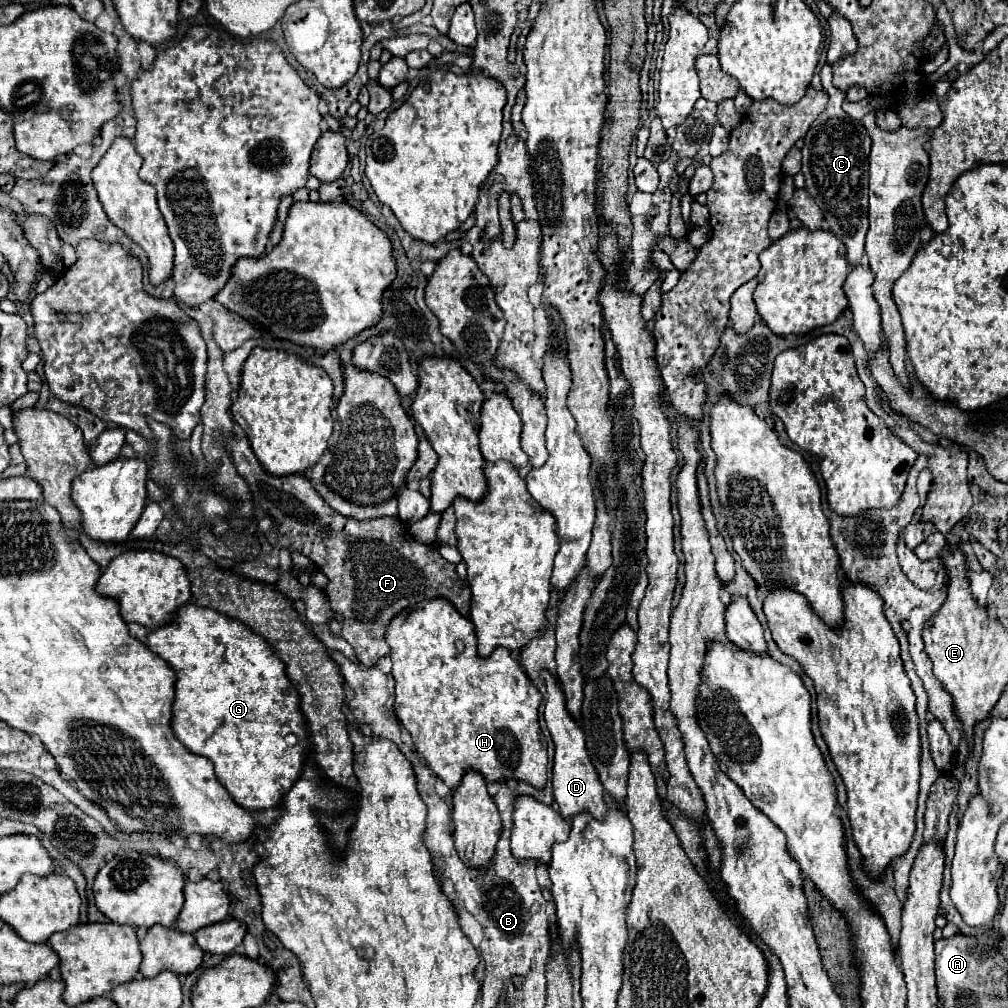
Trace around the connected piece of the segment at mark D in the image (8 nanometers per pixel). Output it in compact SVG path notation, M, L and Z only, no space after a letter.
M546 670L542 672L542 676L546 682L546 690L548 690L544 718L546 718L548 730L552 734L552 740L554 740L554 748L556 748L554 766L552 766L552 784L554 784L554 800L558 804L558 812L566 820L570 820L572 816L576 816L580 812L592 812L592 816L596 816L596 820L600 820L600 816L604 816L604 812L606 812L604 788L590 762L590 756L588 756L588 750L584 744L584 732L580 730L576 720L572 720L572 716L568 716L568 710L564 704L564 694L562 694L558 682Z

